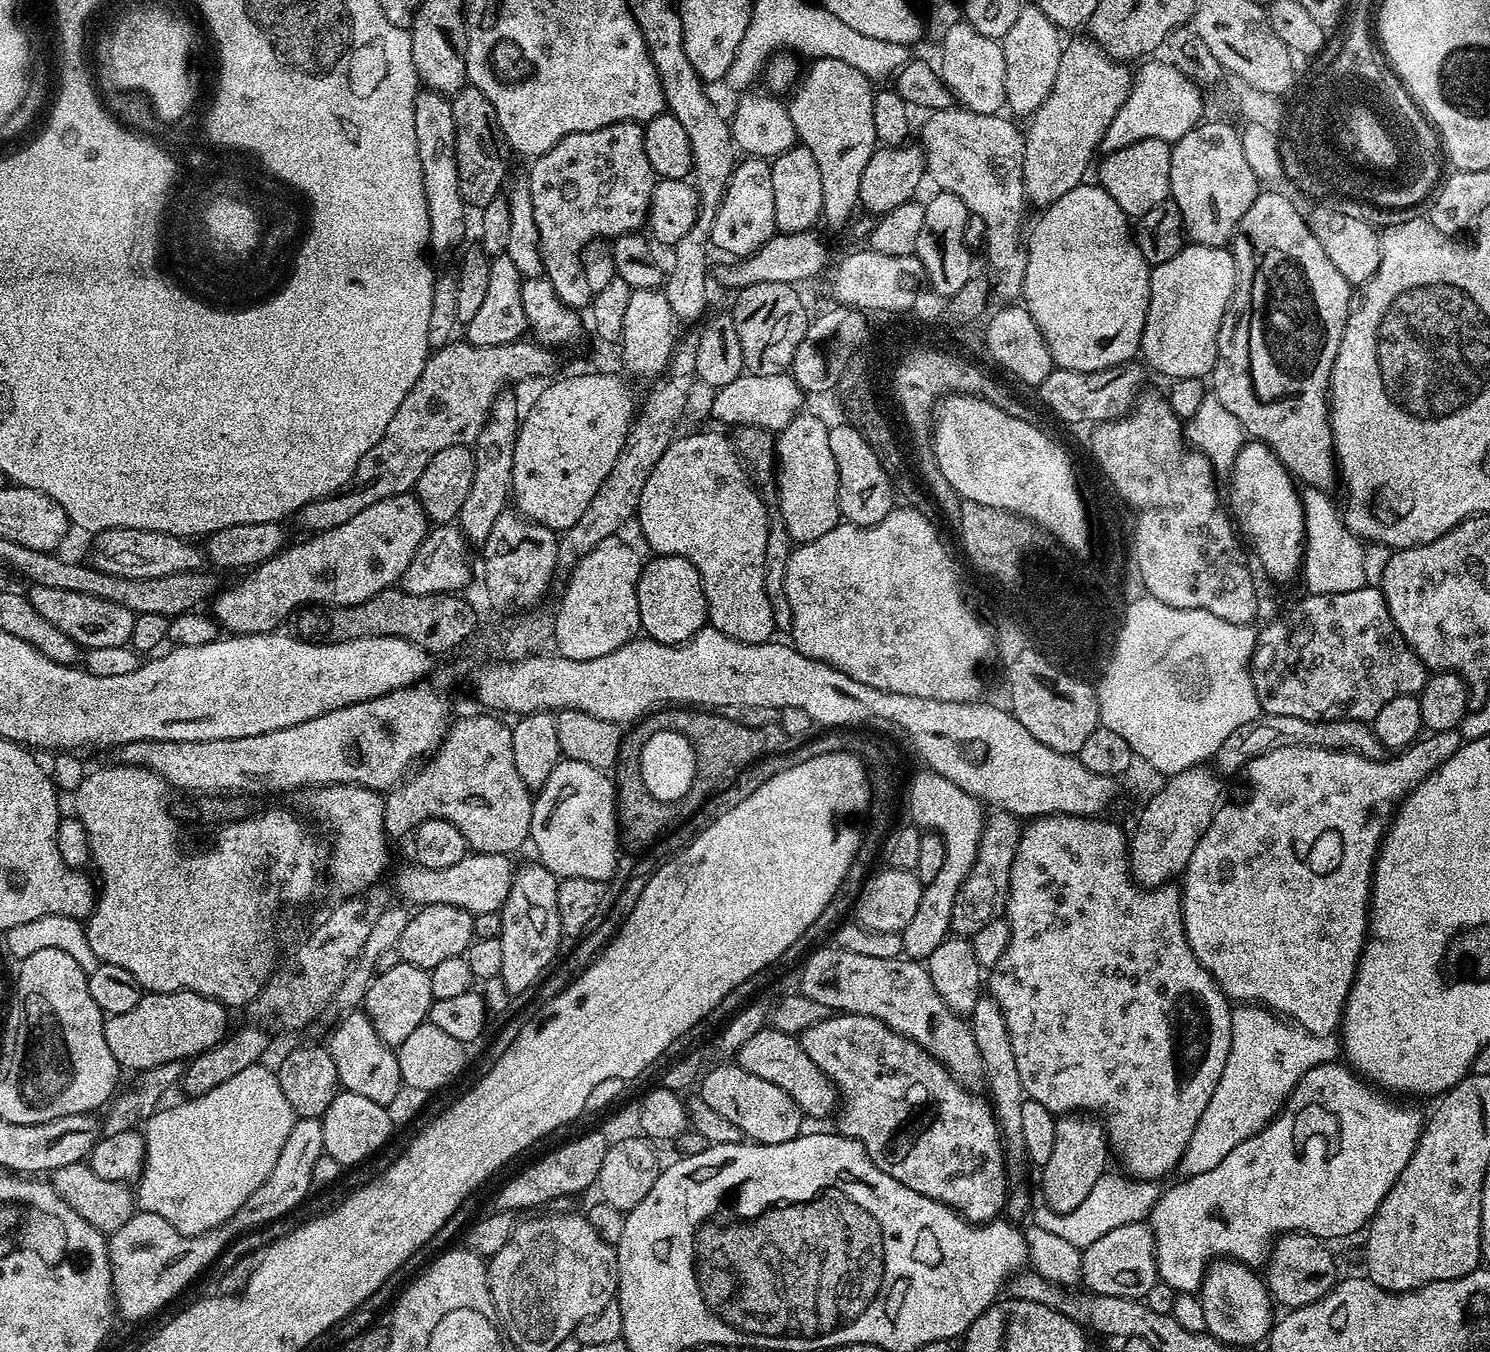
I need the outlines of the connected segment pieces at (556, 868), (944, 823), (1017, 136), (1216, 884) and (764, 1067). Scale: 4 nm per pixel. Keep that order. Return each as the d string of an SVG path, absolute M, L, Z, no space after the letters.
M561 759L550 770L550 778L535 793L532 802L531 847L536 847L539 863L558 878L590 878L607 882L615 872L618 857L618 825L616 822L616 786L607 771L586 762Z
M923 771L913 778L908 788L908 812L912 815L909 817L917 828L940 835L946 846L946 862L942 862L938 878L924 885L922 902L918 902L914 918L910 918L909 924L900 933L903 955L909 960L921 962L927 961L928 956L934 954L944 940L949 939L954 900L976 862L986 819L986 808L982 801L966 794L962 786L954 786L954 782L942 778L942 774Z
M953 106L951 108L943 108L940 112L931 113L927 117L929 120L925 122L924 129L920 132L919 143L924 149L924 167L926 169L926 176L929 181L933 180L937 185L935 186L941 192L949 192L955 196L961 196L964 204L968 207L969 213L978 218L982 218L982 222L986 222L986 238L984 243L986 245L986 253L988 252L988 268L996 275L996 288L994 284L994 292L1001 296L1001 301L1012 302L1012 300L1021 295L1024 291L1024 275L1026 274L1026 258L1027 251L1022 250L1022 237L1026 232L1026 224L1024 228L1024 215L1030 211L1028 197L1024 194L1024 179L1022 178L1022 158L1024 157L1024 132L1021 129L1016 129L1017 121L1015 119L1007 120L1004 114L997 114L991 116L990 114L978 114L977 112L970 112L963 106Z
M1457 729L1445 732L1428 732L1421 735L1415 744L1399 751L1391 758L1371 760L1362 758L1353 752L1339 752L1329 748L1299 748L1286 746L1282 750L1270 750L1270 754L1262 754L1254 758L1240 769L1236 788L1236 801L1233 804L1221 803L1216 809L1214 818L1202 834L1198 846L1194 846L1194 854L1190 854L1190 862L1182 873L1182 903L1184 906L1184 929L1190 948L1202 962L1202 966L1216 979L1216 985L1224 991L1232 1002L1251 1002L1263 1006L1304 1028L1310 1034L1319 1036L1333 1035L1341 1027L1344 1019L1344 1003L1352 989L1356 977L1356 967L1364 949L1364 941L1368 939L1368 914L1372 899L1372 868L1376 865L1376 857L1380 854L1380 843L1384 833L1396 814L1396 809L1404 801L1412 789L1416 788L1442 762L1454 755L1462 743Z
M771 1026L762 1027L758 1034L754 1034L754 1038L746 1038L746 1042L742 1042L740 1049L734 1053L734 1060L750 1074L766 1078L766 1082L774 1082L774 1086L786 1090L786 1094L794 1098L805 1117L813 1116L820 1120L837 1111L836 1085L829 1076L822 1074L822 1070L818 1070L818 1066L814 1066L814 1058L810 1058L810 1054L802 1050L799 1039L795 1036Z

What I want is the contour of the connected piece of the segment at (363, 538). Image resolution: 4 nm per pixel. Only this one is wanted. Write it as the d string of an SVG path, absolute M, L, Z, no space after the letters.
M403 492L390 498L382 498L382 502L374 502L374 506L366 506L362 514L354 514L350 522L342 522L342 526L334 526L334 530L317 532L309 535L301 544L289 543L283 552L270 558L264 564L245 571L237 584L221 587L211 601L211 615L217 625L225 633L237 636L274 632L281 627L284 619L291 617L301 608L309 606L331 606L345 608L366 602L374 598L382 590L393 587L403 576L406 566L410 566L410 558L422 546L425 536L430 531L428 515L422 510L420 501L415 495Z

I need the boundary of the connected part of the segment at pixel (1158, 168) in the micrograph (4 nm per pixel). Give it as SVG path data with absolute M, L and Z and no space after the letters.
M1139 140L1117 152L1107 153L1099 161L1098 183L1118 202L1118 206L1130 218L1139 218L1146 210L1154 210L1170 196L1170 154L1167 140Z

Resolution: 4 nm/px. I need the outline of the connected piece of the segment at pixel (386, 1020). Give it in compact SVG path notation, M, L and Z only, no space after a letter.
M403 962L395 964L391 970L373 975L364 995L362 1011L368 1015L378 1038L395 1050L402 1042L406 1042L412 1031L428 1019L432 1008L432 991L430 990L429 969L410 966Z

